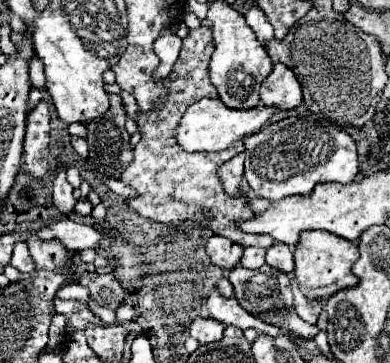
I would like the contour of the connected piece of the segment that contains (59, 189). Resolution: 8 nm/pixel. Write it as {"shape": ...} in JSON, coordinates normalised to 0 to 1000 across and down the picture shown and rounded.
{"shape":[[[154,466],[144,493],[138,493],[138,515],[133,515],[133,543],[138,543],[138,570],[159,587],[159,592],[179,592],[195,570],[195,548],[185,543],[185,510],[169,499],[169,471]]]}

